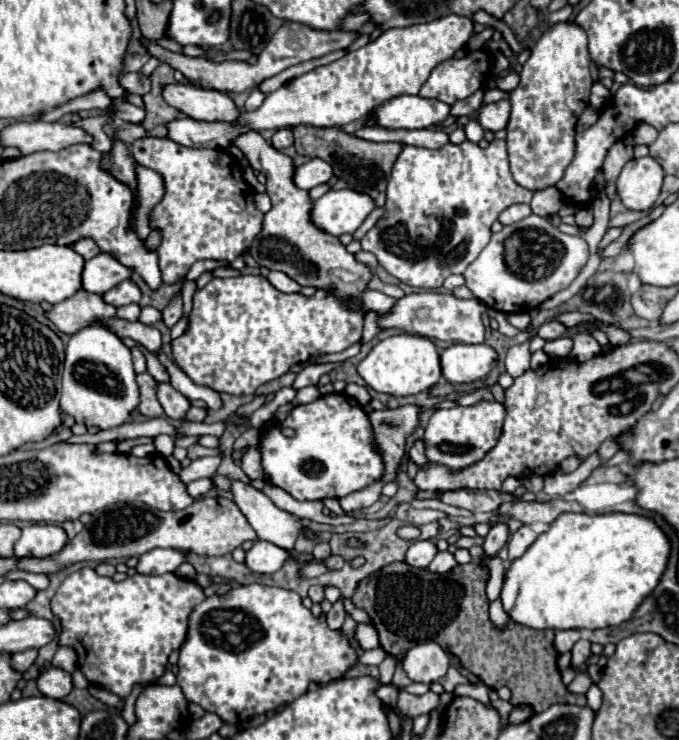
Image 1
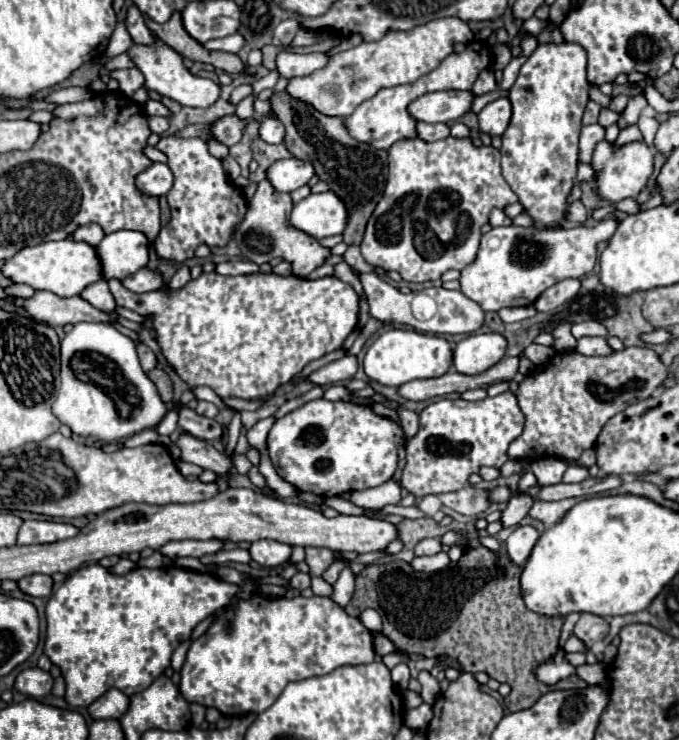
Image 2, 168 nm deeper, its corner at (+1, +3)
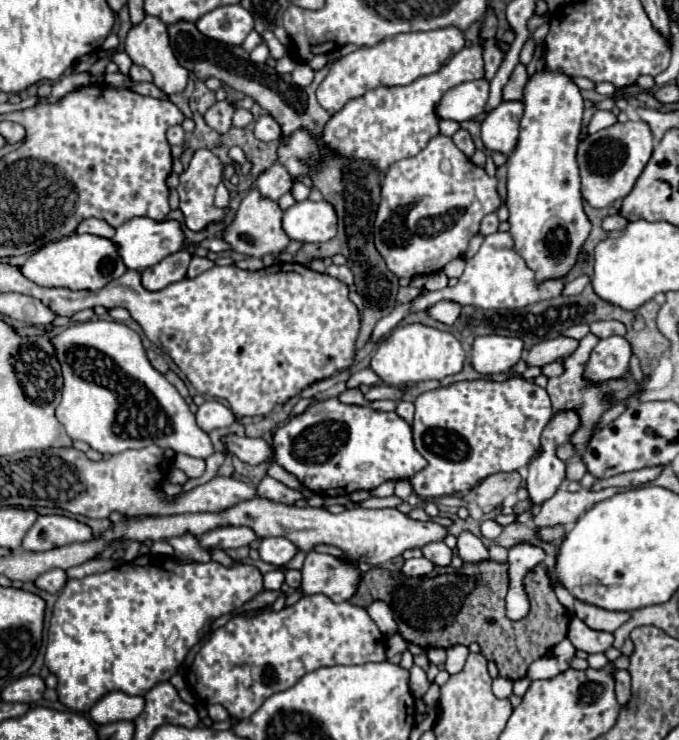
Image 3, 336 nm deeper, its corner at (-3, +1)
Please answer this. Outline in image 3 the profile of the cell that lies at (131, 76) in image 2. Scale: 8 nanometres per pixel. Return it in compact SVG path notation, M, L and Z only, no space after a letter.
M133 65L133 67L131 67L129 77L131 77L131 81L135 81L135 83L147 83L147 81L153 79L151 73L149 73L145 67L139 67L139 65Z

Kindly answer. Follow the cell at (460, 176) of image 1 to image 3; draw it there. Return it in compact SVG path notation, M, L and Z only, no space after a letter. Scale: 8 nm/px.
M437 135L421 153L401 159L387 169L381 185L381 203L373 225L375 247L385 259L389 271L393 271L397 277L409 279L417 275L437 273L453 259L467 259L465 253L469 249L469 241L479 233L481 219L497 211L501 203L503 199L497 191L497 177L489 177L483 167L475 165L461 149L457 149L451 137Z

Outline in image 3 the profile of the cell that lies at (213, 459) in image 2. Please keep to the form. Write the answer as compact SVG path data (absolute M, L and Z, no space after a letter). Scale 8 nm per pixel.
M99 319L71 325L69 329L55 335L51 341L57 349L57 359L63 371L62 399L57 407L57 419L71 439L85 441L91 445L91 449L109 455L127 449L141 449L147 445L171 447L175 453L199 459L207 459L215 453L209 435L197 427L195 415L189 411L185 399L159 371L151 367L141 345L141 337L133 329L117 321Z

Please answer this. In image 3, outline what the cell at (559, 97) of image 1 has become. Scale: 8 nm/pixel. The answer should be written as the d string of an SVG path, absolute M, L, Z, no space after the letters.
M543 69L529 77L523 89L523 117L519 127L519 139L513 153L507 157L507 209L509 209L509 233L515 239L517 253L535 271L535 277L549 279L561 277L571 271L583 243L591 231L591 223L583 211L581 177L577 171L577 143L581 133L581 121L585 101L577 83L563 71Z

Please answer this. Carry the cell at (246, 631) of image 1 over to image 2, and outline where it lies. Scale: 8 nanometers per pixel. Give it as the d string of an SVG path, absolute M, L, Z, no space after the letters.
M251 595L247 601L237 601L231 609L221 611L213 625L189 647L185 665L181 669L181 693L187 701L215 707L225 715L237 717L245 713L261 713L273 705L289 681L301 681L331 673L341 665L361 665L375 661L373 633L357 619L349 617L331 597L279 597L267 599Z

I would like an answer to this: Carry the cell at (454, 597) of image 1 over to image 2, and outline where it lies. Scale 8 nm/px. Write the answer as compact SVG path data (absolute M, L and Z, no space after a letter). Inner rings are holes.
M487 547L465 549L461 559L457 563L451 563L439 575L435 575L435 579L431 577L431 573L413 571L411 565L405 561L373 563L373 565L367 565L355 577L355 593L353 593L351 601L347 603L345 611L351 617L355 617L361 611L365 611L365 607L373 607L383 617L383 635L389 637L399 649L405 649L409 655L413 655L413 653L421 653L425 657L449 655L461 663L461 669L469 669L471 673L487 671L489 677L497 679L499 683L509 683L511 697L507 697L507 709L521 711L521 709L529 709L541 697L541 687L543 687L543 693L547 693L553 689L583 689L587 685L577 675L571 675L571 677L559 681L555 687L541 685L535 679L535 667L541 661L547 661L559 649L563 617L539 615L525 607L523 597L521 597L521 583L519 583L521 569L523 567L515 565L509 559L505 549L489 551ZM427 581L435 581L429 587L431 591L425 591ZM427 595L431 595L431 597L427 597Z

